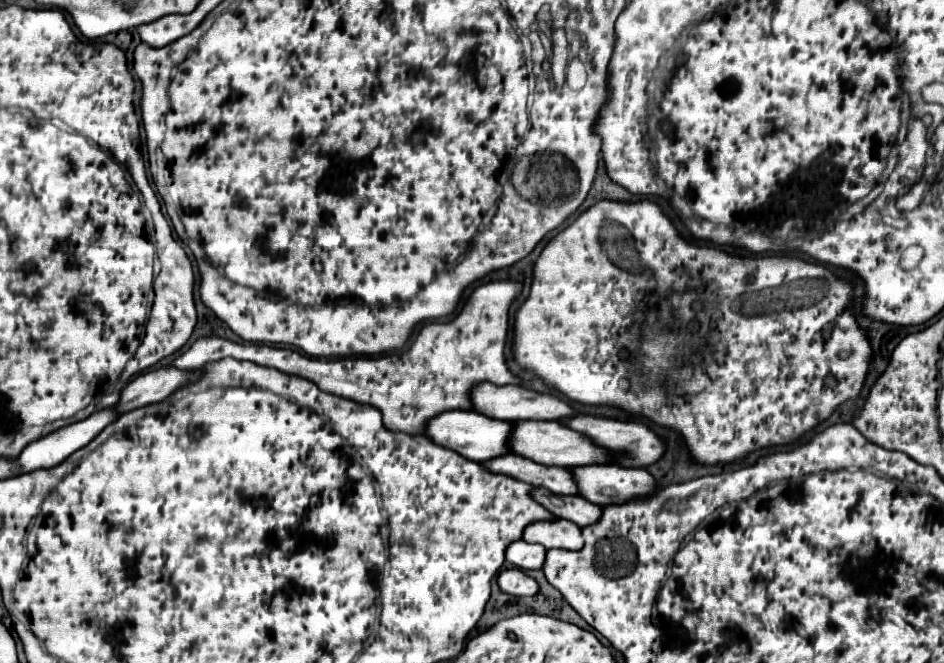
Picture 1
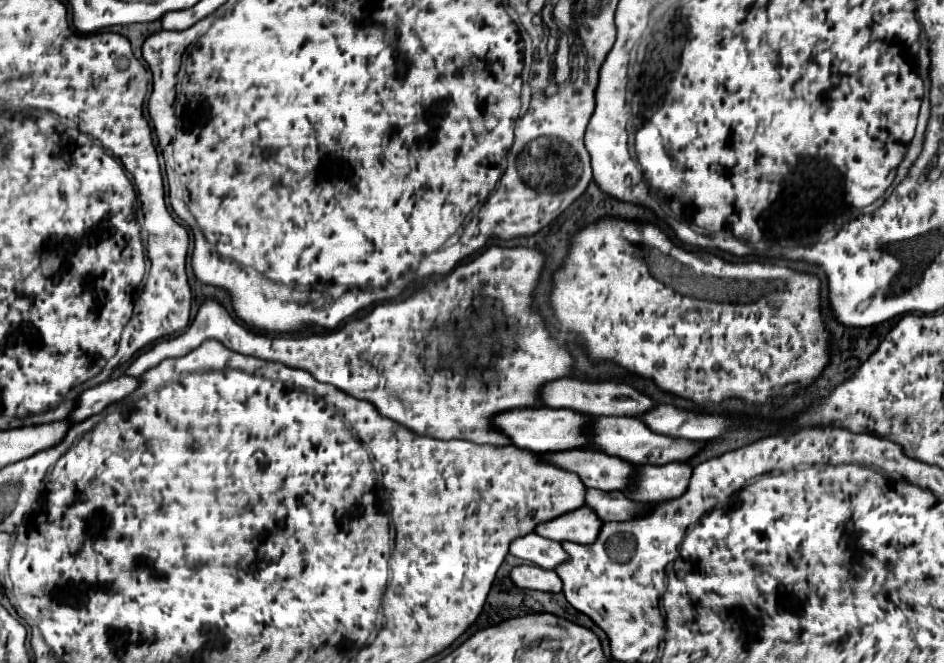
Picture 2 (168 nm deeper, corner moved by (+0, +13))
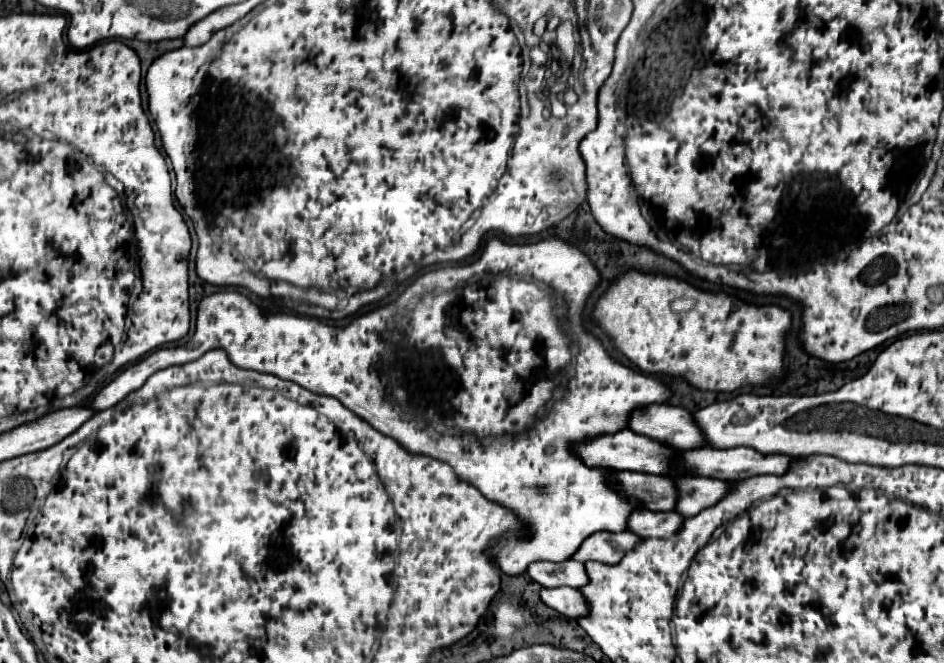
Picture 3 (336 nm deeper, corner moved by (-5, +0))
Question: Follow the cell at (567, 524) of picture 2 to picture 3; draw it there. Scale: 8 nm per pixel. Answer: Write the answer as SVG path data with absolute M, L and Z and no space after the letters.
M619 532L619 534L593 534L579 546L577 554L571 558L577 562L597 560L603 564L617 564L635 544L639 542L639 536L631 532Z

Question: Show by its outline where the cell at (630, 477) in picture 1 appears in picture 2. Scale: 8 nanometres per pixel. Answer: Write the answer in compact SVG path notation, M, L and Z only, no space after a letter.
M668 463L668 465L642 465L634 485L624 491L634 501L662 503L680 497L690 483L692 465L690 463Z

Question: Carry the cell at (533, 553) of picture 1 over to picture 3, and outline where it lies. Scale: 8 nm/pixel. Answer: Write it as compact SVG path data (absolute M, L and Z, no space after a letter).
M567 560L567 562L533 562L527 568L527 574L545 588L557 588L557 586L581 588L589 582L587 574L585 574L585 566L581 562L575 562L575 560Z

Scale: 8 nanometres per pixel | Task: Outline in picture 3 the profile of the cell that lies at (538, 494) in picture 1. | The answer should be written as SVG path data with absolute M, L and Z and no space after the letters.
M635 510L627 520L627 530L639 538L669 538L681 528L683 516L677 512Z

